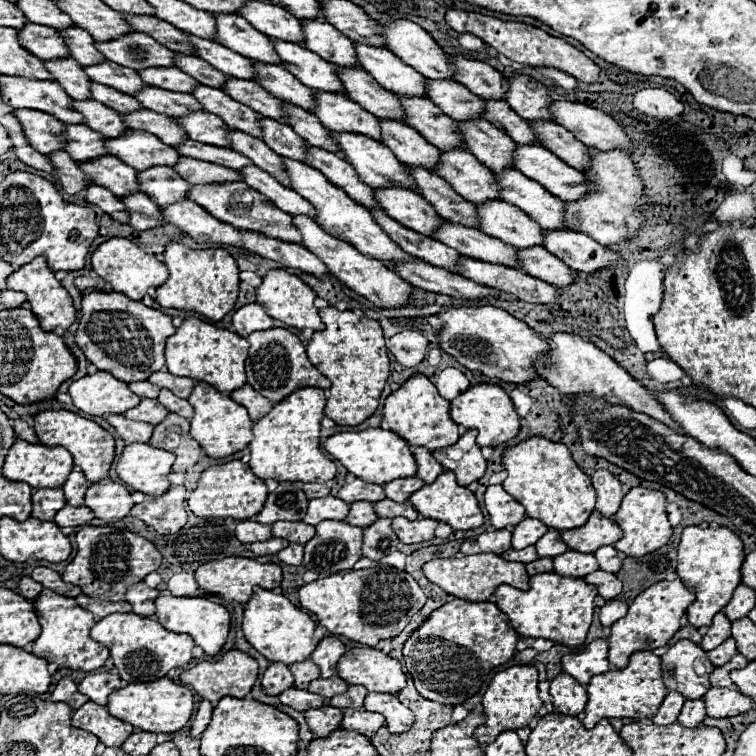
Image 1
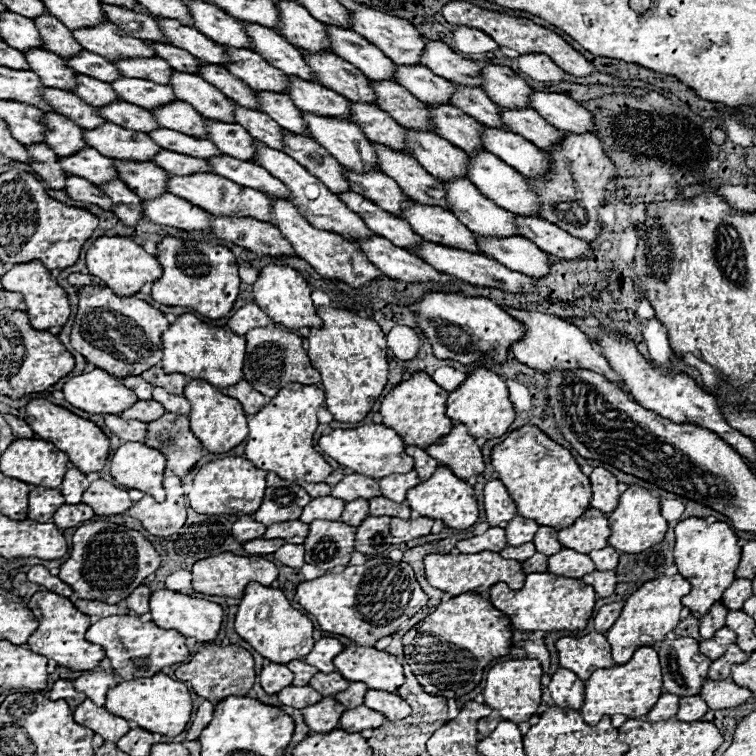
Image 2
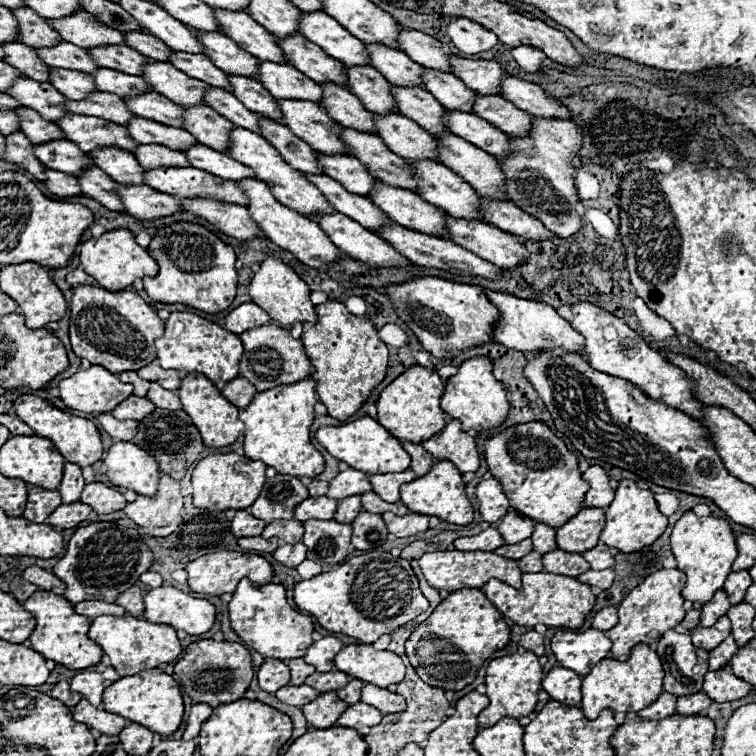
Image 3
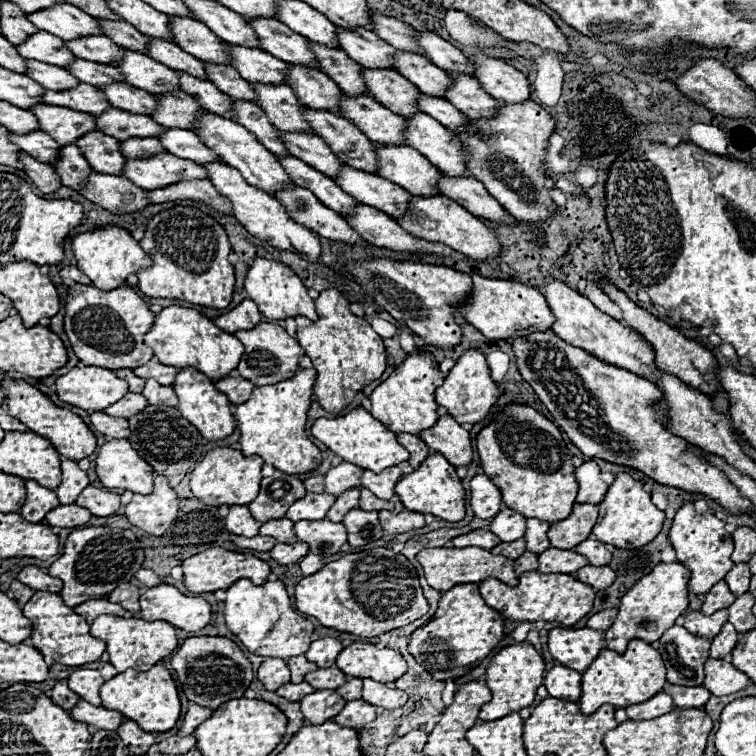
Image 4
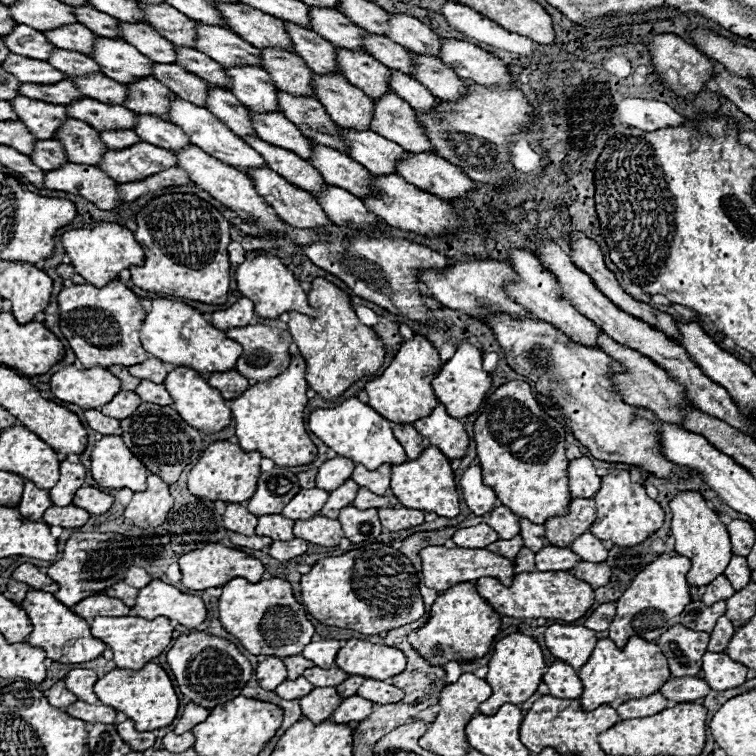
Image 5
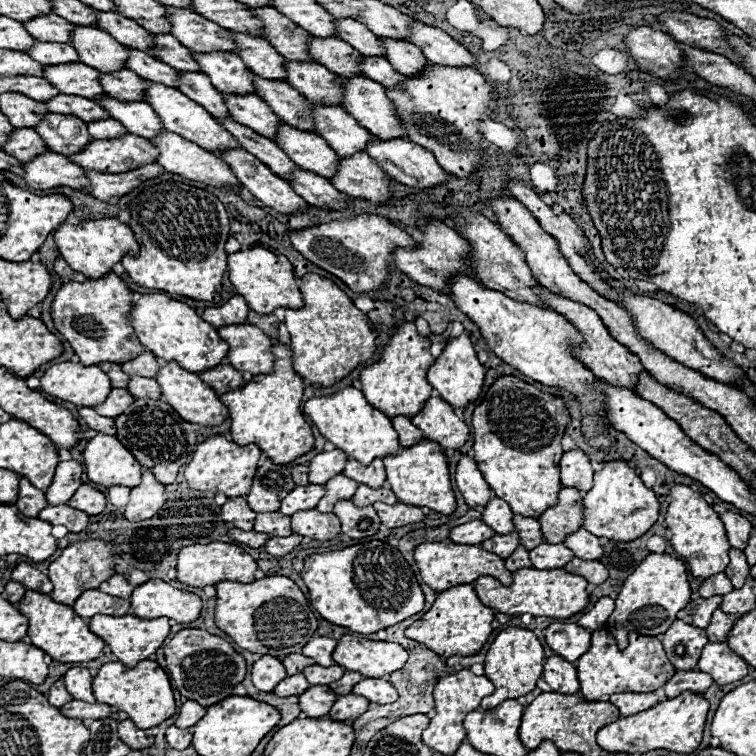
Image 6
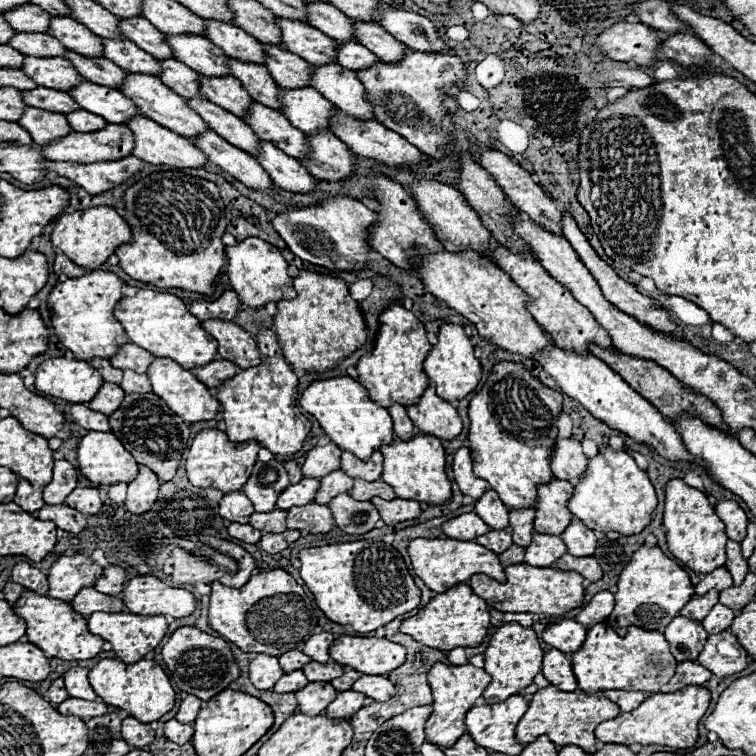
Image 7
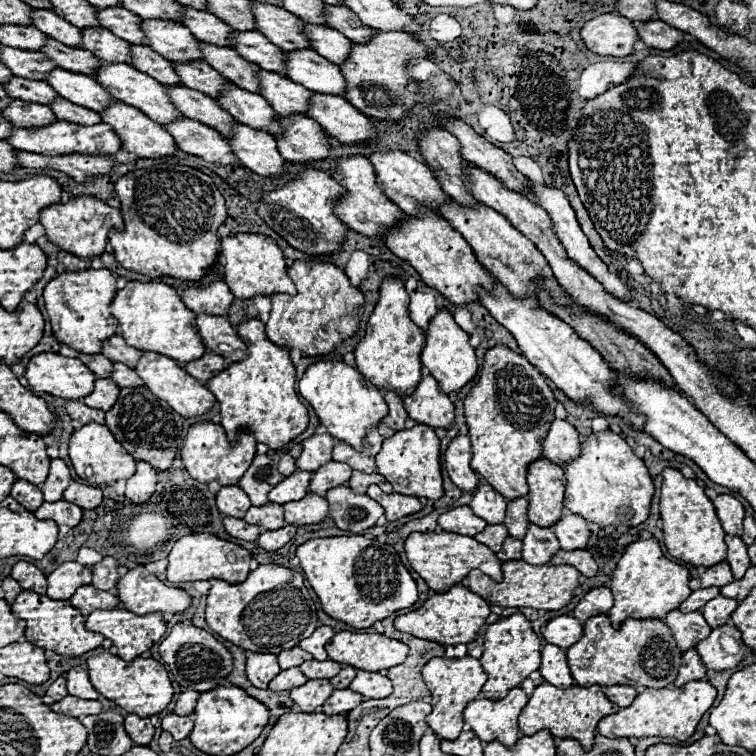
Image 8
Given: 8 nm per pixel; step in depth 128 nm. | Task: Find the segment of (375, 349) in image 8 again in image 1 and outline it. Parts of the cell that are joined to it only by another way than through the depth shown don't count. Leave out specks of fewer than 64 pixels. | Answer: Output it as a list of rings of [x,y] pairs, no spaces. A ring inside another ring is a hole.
[[[422,374],[408,378],[398,390],[394,390],[384,402],[384,420],[388,422],[390,430],[404,438],[410,446],[424,446],[428,450],[444,448],[458,442],[460,428],[456,422],[450,420],[450,402],[444,400],[436,386]]]

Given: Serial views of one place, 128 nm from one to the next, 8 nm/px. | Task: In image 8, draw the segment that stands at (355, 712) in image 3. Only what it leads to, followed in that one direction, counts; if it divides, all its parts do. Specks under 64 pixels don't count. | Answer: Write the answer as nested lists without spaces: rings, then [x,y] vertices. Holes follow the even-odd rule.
[[[350,688],[334,690],[332,696],[324,702],[324,714],[328,714],[328,716],[334,716],[334,714],[344,716],[350,710],[354,710],[360,702],[362,702],[362,694],[350,690]]]

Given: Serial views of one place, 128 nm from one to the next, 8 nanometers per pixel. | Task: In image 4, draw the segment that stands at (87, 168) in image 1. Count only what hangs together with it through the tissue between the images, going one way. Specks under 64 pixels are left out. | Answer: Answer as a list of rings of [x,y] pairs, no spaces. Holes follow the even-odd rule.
[[[32,132],[26,136],[12,134],[10,140],[16,146],[20,146],[26,154],[30,154],[36,160],[42,160],[46,164],[54,164],[54,160],[58,160],[58,148],[62,148],[62,144],[58,144],[56,140],[46,136],[46,132]]]

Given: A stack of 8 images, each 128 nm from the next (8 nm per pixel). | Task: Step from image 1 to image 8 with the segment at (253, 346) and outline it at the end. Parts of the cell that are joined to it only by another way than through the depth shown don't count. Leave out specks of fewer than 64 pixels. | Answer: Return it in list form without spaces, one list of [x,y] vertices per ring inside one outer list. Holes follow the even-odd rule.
[[[198,314],[196,326],[198,326],[198,334],[202,336],[210,352],[218,352],[230,362],[238,362],[246,358],[246,344],[238,336],[236,328],[228,322],[228,318]],[[224,350],[234,350],[234,352],[224,352]]]

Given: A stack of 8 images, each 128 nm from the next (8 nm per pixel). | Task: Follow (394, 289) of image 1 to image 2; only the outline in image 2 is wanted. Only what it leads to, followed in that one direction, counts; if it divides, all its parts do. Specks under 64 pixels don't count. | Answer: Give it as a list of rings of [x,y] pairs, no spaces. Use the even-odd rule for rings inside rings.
[[[272,198],[272,208],[274,208],[274,224],[276,228],[282,232],[282,236],[294,246],[296,254],[306,260],[320,276],[324,278],[334,278],[340,282],[346,282],[352,288],[366,288],[370,282],[374,280],[384,280],[386,276],[382,272],[378,272],[378,268],[374,268],[374,264],[370,264],[370,260],[366,260],[366,256],[362,256],[362,250],[358,246],[354,246],[354,242],[336,236],[332,232],[326,230],[318,230],[312,224],[308,224],[308,220],[298,212],[298,208],[294,208],[294,204],[286,202],[286,200],[276,200]]]

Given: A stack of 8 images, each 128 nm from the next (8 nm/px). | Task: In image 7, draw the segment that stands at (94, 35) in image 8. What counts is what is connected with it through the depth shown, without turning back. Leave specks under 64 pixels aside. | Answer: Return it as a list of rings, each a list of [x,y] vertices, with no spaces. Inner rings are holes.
[[[104,38],[104,58],[112,60],[120,68],[128,72],[142,72],[148,76],[160,76],[162,68],[154,56],[148,52],[142,52],[134,42],[130,40],[112,40]]]

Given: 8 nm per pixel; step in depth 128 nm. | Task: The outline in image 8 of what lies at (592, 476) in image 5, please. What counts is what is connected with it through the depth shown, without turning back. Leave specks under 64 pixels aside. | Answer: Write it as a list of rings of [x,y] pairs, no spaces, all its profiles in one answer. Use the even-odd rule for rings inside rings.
[[[554,420],[544,440],[546,460],[554,460],[558,466],[566,466],[570,460],[580,456],[580,438],[576,428],[568,420]]]

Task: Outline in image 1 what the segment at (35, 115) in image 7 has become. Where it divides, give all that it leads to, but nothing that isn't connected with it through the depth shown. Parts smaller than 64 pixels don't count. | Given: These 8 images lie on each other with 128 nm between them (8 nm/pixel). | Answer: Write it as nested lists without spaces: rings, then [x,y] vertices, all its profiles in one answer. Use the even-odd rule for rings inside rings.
[[[152,166],[138,174],[138,182],[142,192],[146,192],[160,206],[188,200],[190,184],[170,166]]]

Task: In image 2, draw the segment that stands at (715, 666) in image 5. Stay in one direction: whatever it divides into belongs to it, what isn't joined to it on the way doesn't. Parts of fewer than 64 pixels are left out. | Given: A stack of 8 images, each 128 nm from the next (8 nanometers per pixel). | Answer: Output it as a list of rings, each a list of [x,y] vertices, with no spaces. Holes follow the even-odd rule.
[[[708,680],[702,686],[700,696],[702,700],[706,700],[710,710],[726,710],[746,704],[752,698],[752,692],[748,688],[736,686],[732,680],[724,680],[724,682]]]

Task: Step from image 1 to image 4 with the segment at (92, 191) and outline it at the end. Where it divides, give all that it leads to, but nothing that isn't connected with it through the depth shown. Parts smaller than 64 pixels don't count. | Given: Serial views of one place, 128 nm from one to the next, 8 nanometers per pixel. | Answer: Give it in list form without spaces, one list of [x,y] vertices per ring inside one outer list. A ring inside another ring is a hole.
[[[22,152],[22,164],[26,168],[26,174],[32,178],[34,186],[44,192],[44,194],[50,194],[50,192],[56,192],[62,182],[60,182],[60,176],[56,174],[56,170],[50,166],[50,164],[42,164],[38,160],[34,160],[32,156],[24,154]]]

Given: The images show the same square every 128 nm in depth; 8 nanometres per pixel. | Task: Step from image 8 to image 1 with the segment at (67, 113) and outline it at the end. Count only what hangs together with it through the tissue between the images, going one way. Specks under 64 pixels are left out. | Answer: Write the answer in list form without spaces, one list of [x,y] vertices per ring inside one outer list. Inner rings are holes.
[[[182,156],[174,170],[184,178],[190,180],[190,184],[226,184],[226,182],[244,182],[242,174],[232,168],[224,168],[218,164],[202,162],[196,158]]]

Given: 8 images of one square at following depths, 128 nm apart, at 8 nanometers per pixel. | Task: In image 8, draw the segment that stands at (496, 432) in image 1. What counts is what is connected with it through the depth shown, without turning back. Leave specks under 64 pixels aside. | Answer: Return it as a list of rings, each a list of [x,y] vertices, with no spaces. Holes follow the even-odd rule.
[[[440,310],[428,326],[426,344],[422,348],[422,364],[438,380],[438,388],[444,394],[460,392],[460,388],[464,388],[478,372],[478,362],[474,356],[474,348],[470,346],[470,336],[454,322],[452,314],[446,310]]]

